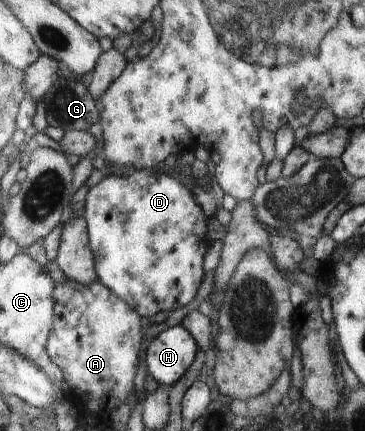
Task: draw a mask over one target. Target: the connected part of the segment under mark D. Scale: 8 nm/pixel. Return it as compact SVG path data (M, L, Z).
M138 167L127 178L107 172L107 176L88 193L85 218L91 232L99 281L140 315L150 317L165 311L170 314L194 299L202 281L202 259L208 249L208 229L202 209L178 179L152 167Z

